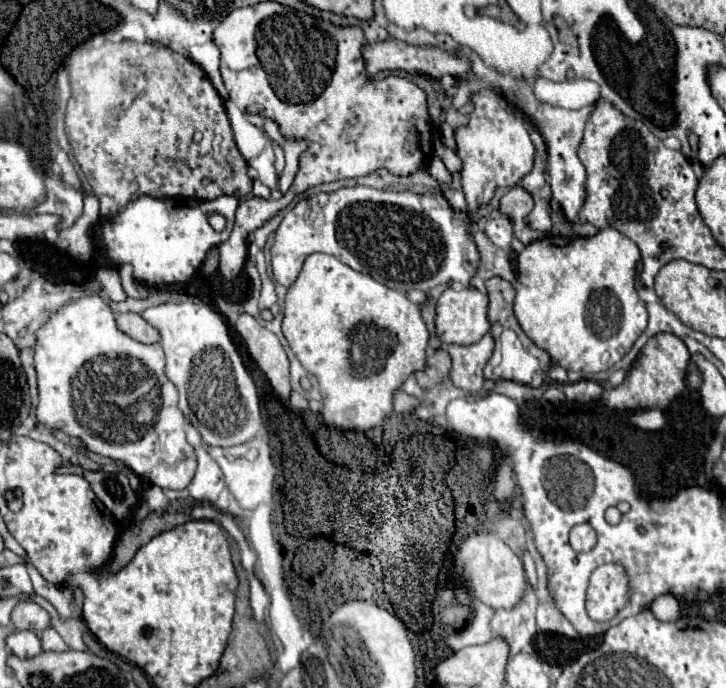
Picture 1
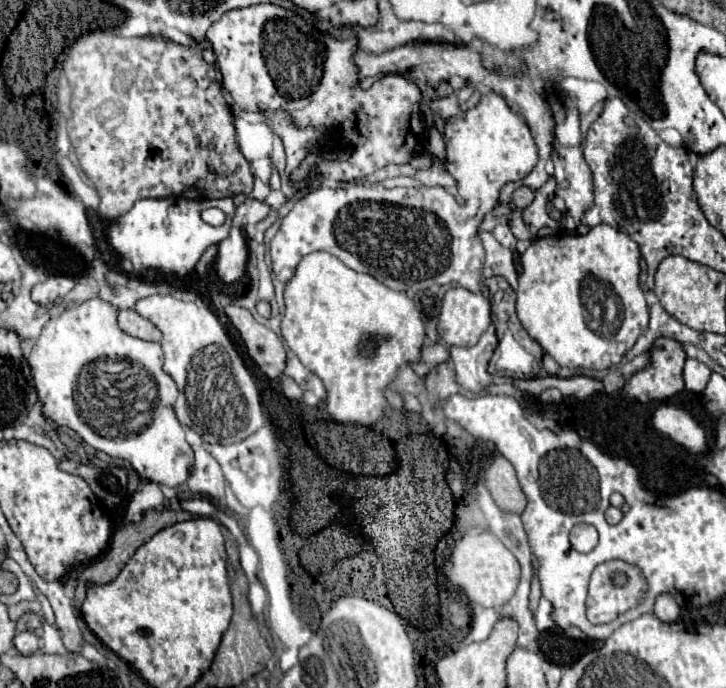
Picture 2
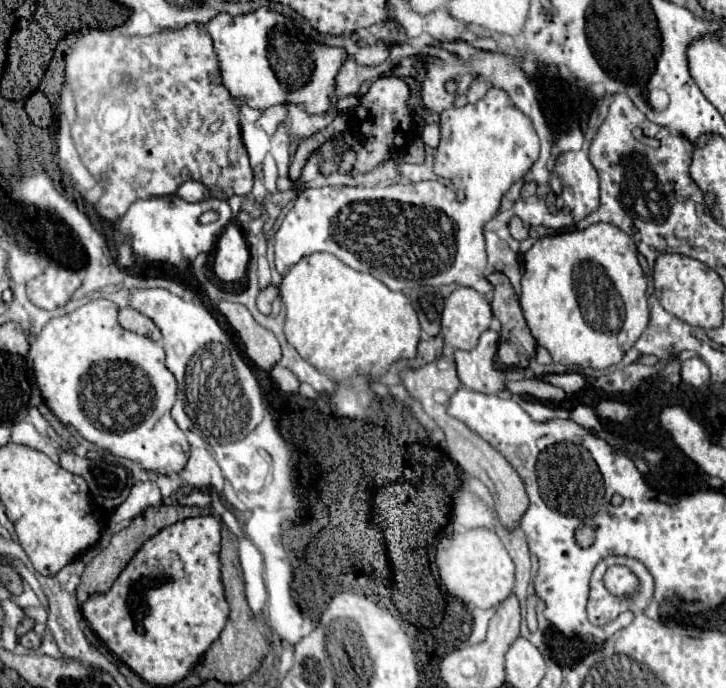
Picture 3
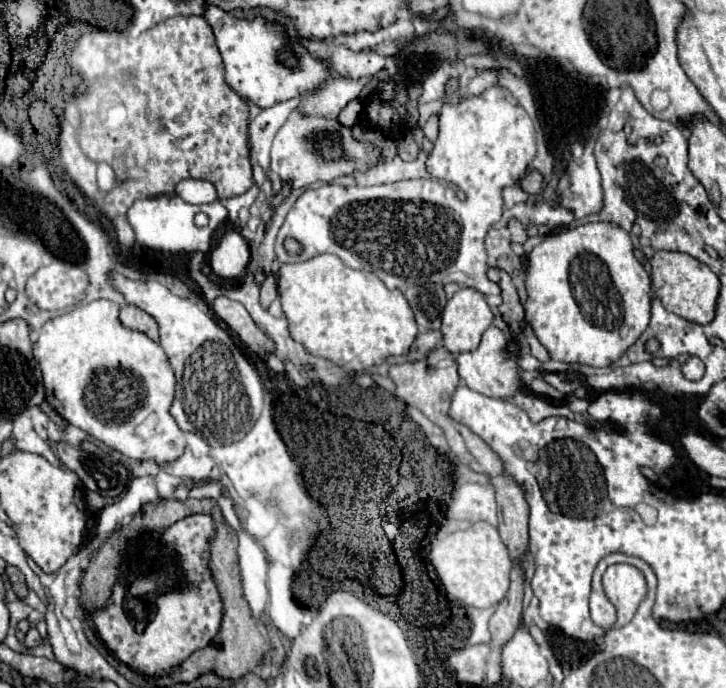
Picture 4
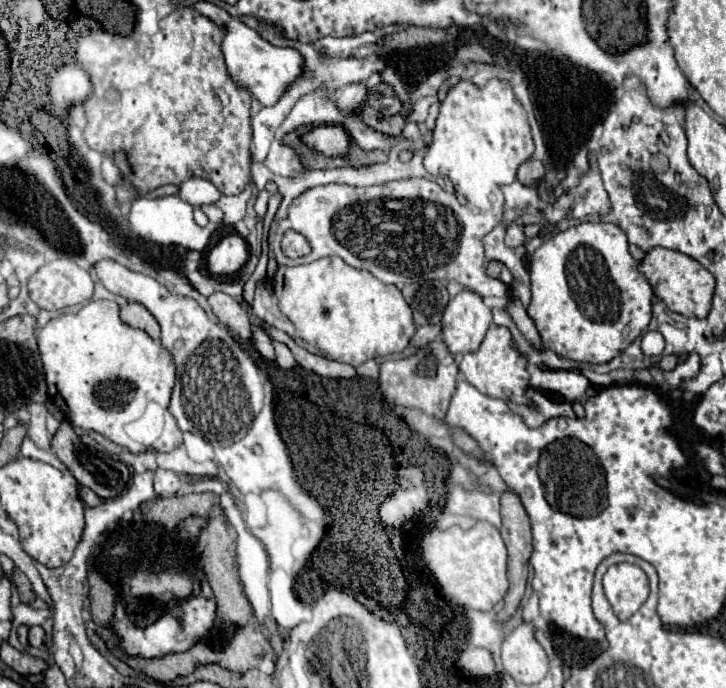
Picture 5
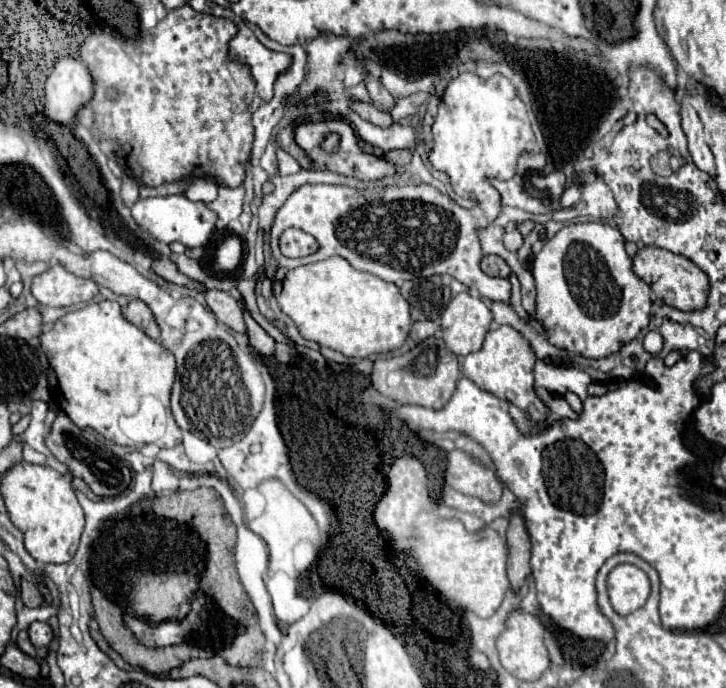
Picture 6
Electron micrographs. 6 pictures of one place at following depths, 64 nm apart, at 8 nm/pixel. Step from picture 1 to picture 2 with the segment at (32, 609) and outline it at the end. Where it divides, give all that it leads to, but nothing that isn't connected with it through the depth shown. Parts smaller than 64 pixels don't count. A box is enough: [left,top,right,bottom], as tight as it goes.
[16,614,42,632]

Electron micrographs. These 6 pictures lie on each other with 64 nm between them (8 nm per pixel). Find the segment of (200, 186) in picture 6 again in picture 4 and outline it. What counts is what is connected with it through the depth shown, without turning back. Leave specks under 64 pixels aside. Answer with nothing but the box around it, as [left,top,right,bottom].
[176,180,216,204]

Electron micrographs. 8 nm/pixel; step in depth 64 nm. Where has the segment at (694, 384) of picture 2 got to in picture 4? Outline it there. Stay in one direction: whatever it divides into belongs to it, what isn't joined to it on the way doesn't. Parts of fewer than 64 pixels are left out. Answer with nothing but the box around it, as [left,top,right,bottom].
[681,356,704,381]

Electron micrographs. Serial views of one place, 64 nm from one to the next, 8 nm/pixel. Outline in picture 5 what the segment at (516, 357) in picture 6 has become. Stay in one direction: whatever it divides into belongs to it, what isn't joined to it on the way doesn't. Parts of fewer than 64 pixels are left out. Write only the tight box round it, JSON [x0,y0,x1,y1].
[460,326,532,404]

